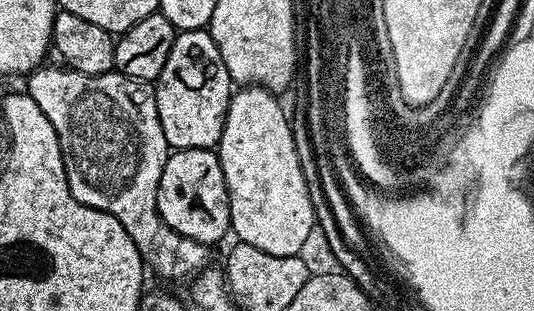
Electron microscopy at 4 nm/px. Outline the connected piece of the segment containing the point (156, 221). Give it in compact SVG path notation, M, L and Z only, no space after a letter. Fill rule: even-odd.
M41 66L27 77L28 87L26 92L34 98L34 102L38 102L38 110L42 110L42 114L46 114L46 118L50 118L50 126L54 126L54 130L58 134L58 142L62 150L62 158L64 159L64 169L66 170L66 178L68 185L72 191L72 196L78 202L82 202L86 206L90 206L94 210L102 210L106 214L110 214L114 218L118 218L118 222L122 222L122 226L126 230L126 234L130 234L130 238L134 242L134 246L138 246L140 256L144 259L145 265L149 269L152 268L160 276L165 276L168 280L184 280L187 276L195 277L197 274L209 267L208 252L209 245L199 244L185 236L179 236L171 230L162 230L162 221L160 213L156 211L156 191L158 190L158 182L162 178L162 170L166 166L170 149L166 142L166 134L162 134L162 122L158 118L158 106L156 105L156 89L149 81L135 80L129 76L123 76L122 73L115 70L106 74L94 74L87 76L81 72L74 72L67 66L59 66L60 68L48 68L49 66Z

